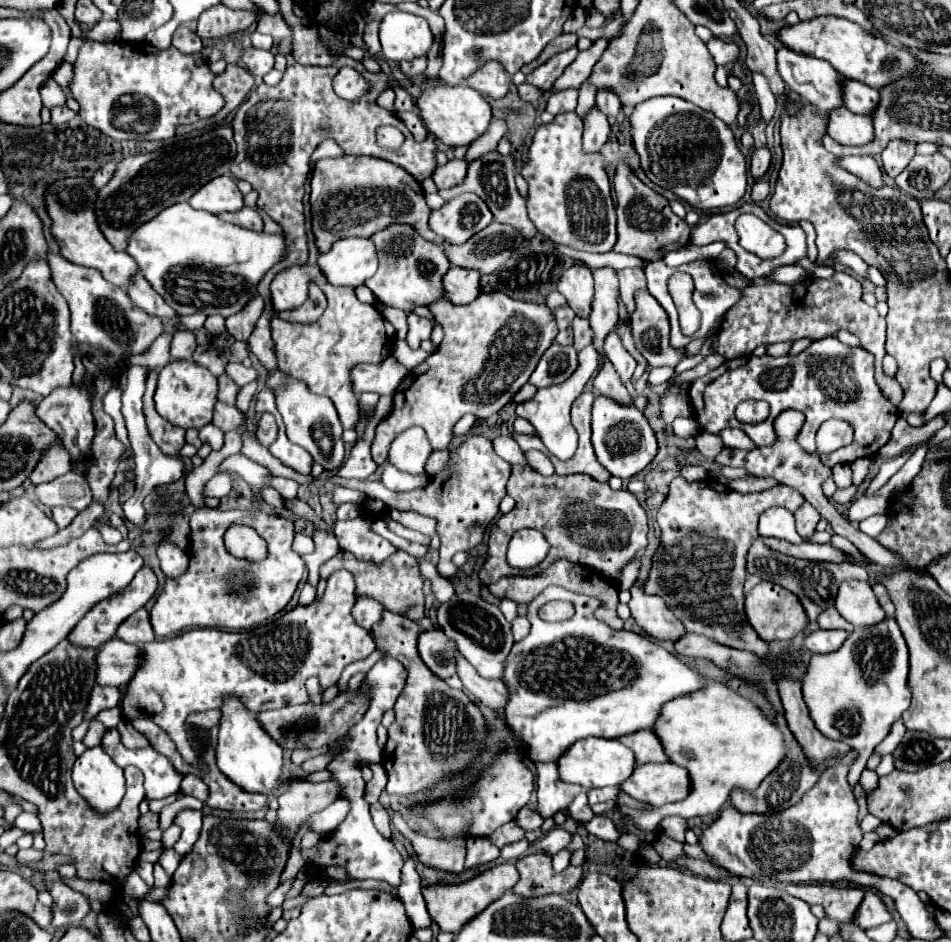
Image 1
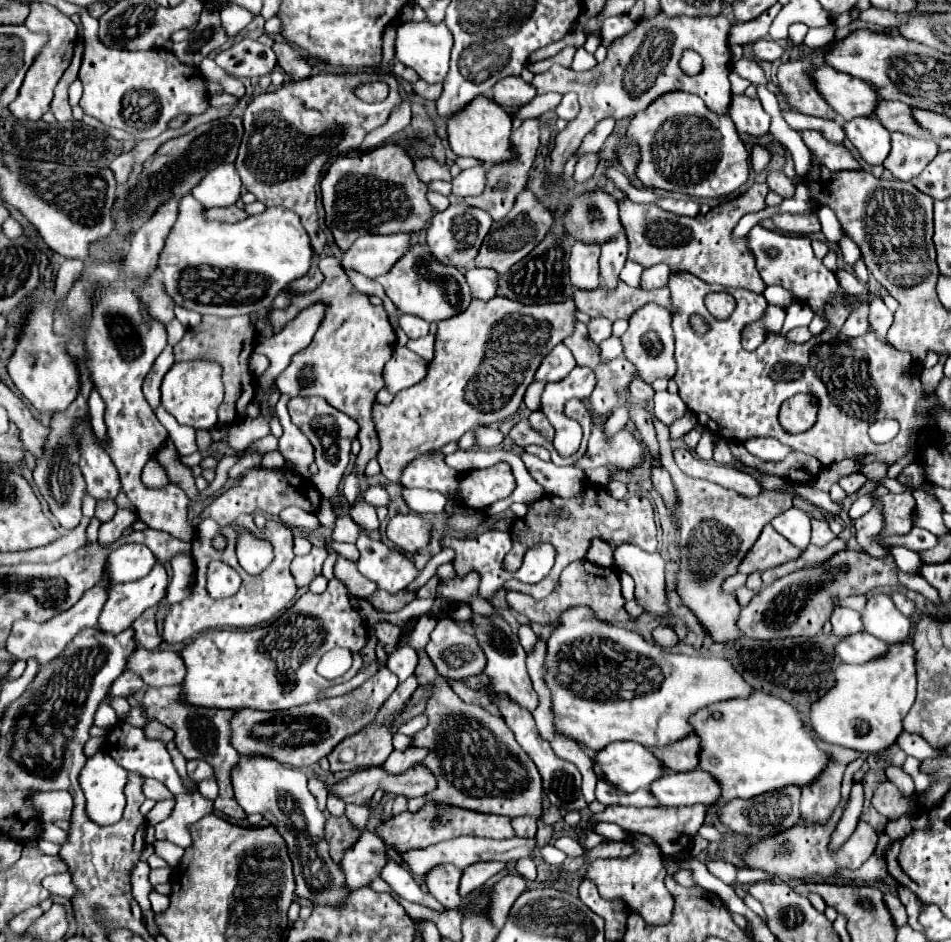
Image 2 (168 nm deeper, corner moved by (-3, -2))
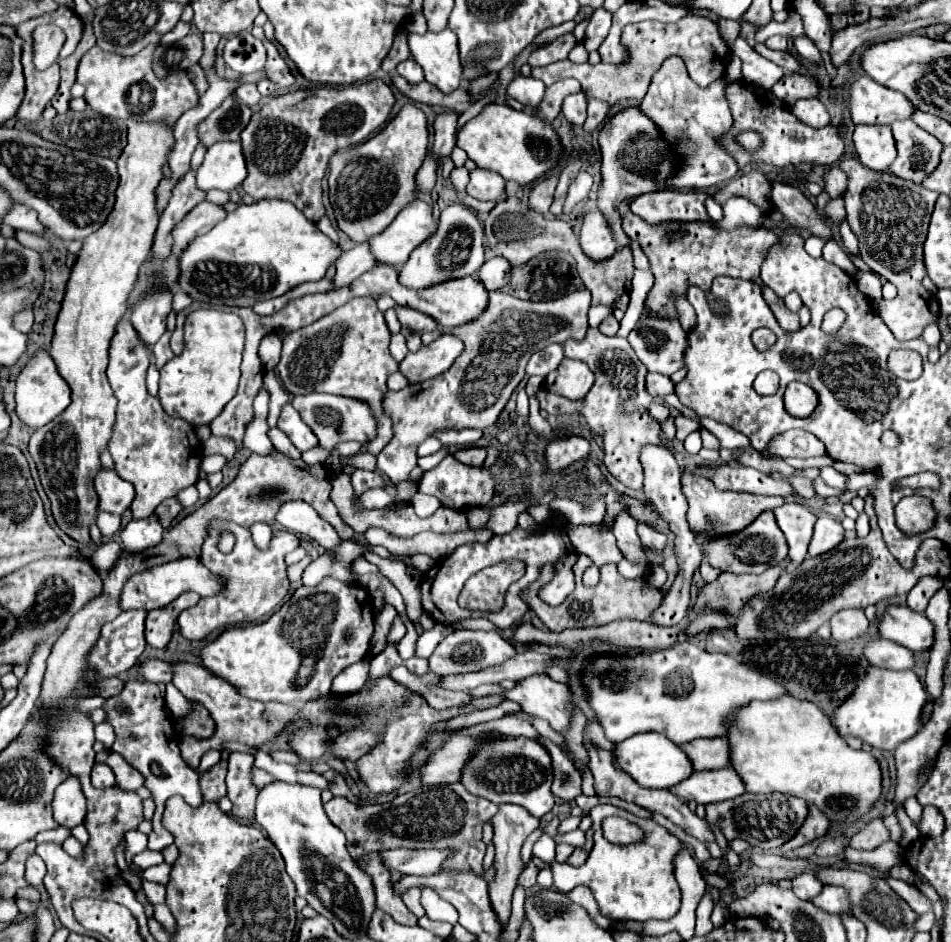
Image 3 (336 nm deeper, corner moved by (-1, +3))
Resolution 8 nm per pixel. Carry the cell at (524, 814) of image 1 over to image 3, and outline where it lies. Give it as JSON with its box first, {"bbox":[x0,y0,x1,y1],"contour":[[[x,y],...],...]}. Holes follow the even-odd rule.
{"bbox":[489,804,539,924],"contour":[[[499,804],[499,812],[491,818],[493,828],[495,828],[495,866],[497,866],[497,876],[495,882],[489,886],[489,896],[491,896],[491,904],[495,904],[495,912],[499,912],[499,920],[503,920],[503,924],[507,924],[509,916],[511,916],[511,896],[513,896],[513,888],[517,884],[517,878],[521,874],[521,846],[525,842],[525,838],[539,826],[539,818],[531,816],[523,806],[517,804]]]}

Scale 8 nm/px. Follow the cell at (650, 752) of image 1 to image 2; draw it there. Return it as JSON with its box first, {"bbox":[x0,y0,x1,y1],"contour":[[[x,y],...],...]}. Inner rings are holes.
{"bbox":[653,735,699,771],"contour":[[[687,735],[665,745],[665,749],[653,749],[653,753],[669,771],[691,771],[697,767],[697,745],[699,739],[695,735]]]}

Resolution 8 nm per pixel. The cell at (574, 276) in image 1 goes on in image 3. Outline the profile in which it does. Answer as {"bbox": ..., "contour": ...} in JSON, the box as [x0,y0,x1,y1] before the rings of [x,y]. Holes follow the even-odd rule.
{"bbox":[581,208,619,260],"contour":[[[591,208],[583,216],[581,226],[581,248],[591,256],[593,260],[605,260],[607,256],[615,254],[619,248],[609,220],[601,214],[599,208]]]}

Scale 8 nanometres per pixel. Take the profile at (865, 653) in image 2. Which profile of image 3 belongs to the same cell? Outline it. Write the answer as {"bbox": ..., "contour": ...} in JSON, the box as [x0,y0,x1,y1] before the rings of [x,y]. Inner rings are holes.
{"bbox":[863,638,915,670],"contour":[[[883,638],[869,640],[863,654],[877,668],[911,670],[915,666],[915,658],[913,658],[913,652],[909,648],[899,646],[895,642],[889,642],[889,640],[883,640]]]}

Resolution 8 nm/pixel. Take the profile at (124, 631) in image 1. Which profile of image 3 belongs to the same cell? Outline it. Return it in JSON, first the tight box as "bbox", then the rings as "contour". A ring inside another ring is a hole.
{"bbox":[145,592,199,648],"contour":[[[187,592],[185,596],[181,596],[179,600],[173,600],[169,606],[163,606],[159,610],[151,610],[147,614],[147,630],[145,630],[145,638],[147,638],[147,644],[153,646],[153,648],[165,648],[173,636],[173,630],[175,630],[175,624],[177,624],[177,616],[197,604],[199,596],[195,596],[193,592]]]}

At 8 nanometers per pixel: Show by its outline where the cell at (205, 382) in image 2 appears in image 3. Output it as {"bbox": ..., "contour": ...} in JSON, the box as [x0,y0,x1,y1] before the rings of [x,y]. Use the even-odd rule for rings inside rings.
{"bbox":[159,308,245,426],"contour":[[[213,308],[193,310],[185,320],[183,352],[161,368],[159,400],[161,400],[163,410],[169,416],[183,418],[195,426],[209,424],[215,416],[219,416],[219,412],[225,408],[225,404],[235,396],[235,388],[239,382],[239,364],[241,364],[241,354],[243,354],[243,342],[245,342],[245,326],[237,314],[221,312],[221,310],[213,310]]]}

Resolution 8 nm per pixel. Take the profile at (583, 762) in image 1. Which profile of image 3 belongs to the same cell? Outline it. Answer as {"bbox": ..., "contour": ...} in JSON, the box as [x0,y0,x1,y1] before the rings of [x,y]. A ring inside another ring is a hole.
{"bbox":[615,732,693,790],"contour":[[[645,732],[619,742],[615,748],[615,758],[619,760],[619,768],[631,774],[645,788],[669,790],[693,774],[693,764],[681,750],[681,746],[673,744],[671,740],[667,740],[667,736],[661,736],[659,732]]]}

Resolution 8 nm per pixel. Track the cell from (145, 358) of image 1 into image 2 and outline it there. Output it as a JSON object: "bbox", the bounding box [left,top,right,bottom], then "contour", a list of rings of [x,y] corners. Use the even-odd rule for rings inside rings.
{"bbox":[167,319,185,347],"contour":[[[173,319],[171,323],[167,323],[167,333],[169,333],[169,345],[173,347],[173,345],[177,345],[183,339],[185,327],[177,319]]]}

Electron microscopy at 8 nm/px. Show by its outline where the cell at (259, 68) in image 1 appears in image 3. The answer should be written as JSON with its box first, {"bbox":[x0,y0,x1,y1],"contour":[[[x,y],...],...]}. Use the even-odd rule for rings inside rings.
{"bbox":[223,32,267,74],"contour":[[[241,32],[225,44],[223,58],[225,64],[237,74],[253,74],[263,70],[267,52],[263,42],[253,38],[251,32]]]}

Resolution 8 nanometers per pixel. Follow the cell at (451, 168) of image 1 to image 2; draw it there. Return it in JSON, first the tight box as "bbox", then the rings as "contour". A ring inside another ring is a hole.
{"bbox":[451,167,485,197],"contour":[[[473,167],[461,171],[457,177],[451,179],[453,185],[453,195],[467,197],[467,195],[479,195],[481,189],[485,187],[485,167]]]}

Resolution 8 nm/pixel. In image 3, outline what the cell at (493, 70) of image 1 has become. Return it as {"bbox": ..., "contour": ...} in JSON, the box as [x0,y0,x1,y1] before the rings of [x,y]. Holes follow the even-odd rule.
{"bbox":[507,76,545,106],"contour":[[[515,76],[515,80],[509,84],[507,94],[521,102],[523,106],[539,106],[539,102],[545,96],[545,84],[533,76]]]}

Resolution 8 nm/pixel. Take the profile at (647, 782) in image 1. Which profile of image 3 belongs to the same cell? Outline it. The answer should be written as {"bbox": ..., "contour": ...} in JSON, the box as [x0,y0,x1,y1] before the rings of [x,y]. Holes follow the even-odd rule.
{"bbox":[671,768,747,804],"contour":[[[723,768],[715,772],[695,772],[695,776],[679,782],[671,788],[671,792],[685,802],[695,800],[697,804],[709,804],[737,798],[747,790],[741,776],[733,768]]]}

